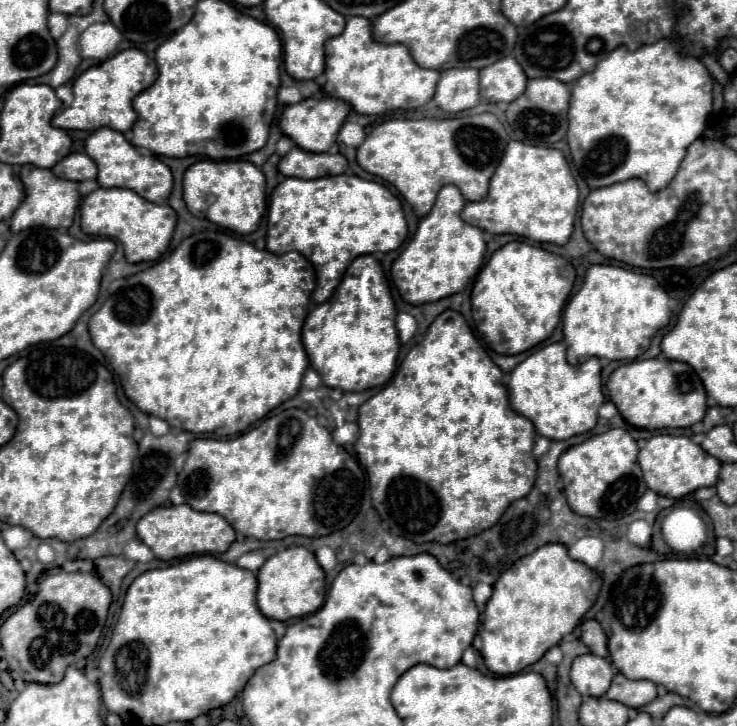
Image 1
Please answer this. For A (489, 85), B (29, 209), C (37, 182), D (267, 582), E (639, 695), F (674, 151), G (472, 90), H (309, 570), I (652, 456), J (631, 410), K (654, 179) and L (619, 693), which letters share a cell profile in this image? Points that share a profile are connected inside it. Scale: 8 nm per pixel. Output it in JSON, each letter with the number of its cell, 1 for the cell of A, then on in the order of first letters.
{"A":1,"B":2,"C":2,"D":3,"E":4,"F":5,"G":6,"H":3,"I":7,"J":8,"K":5,"L":4}

